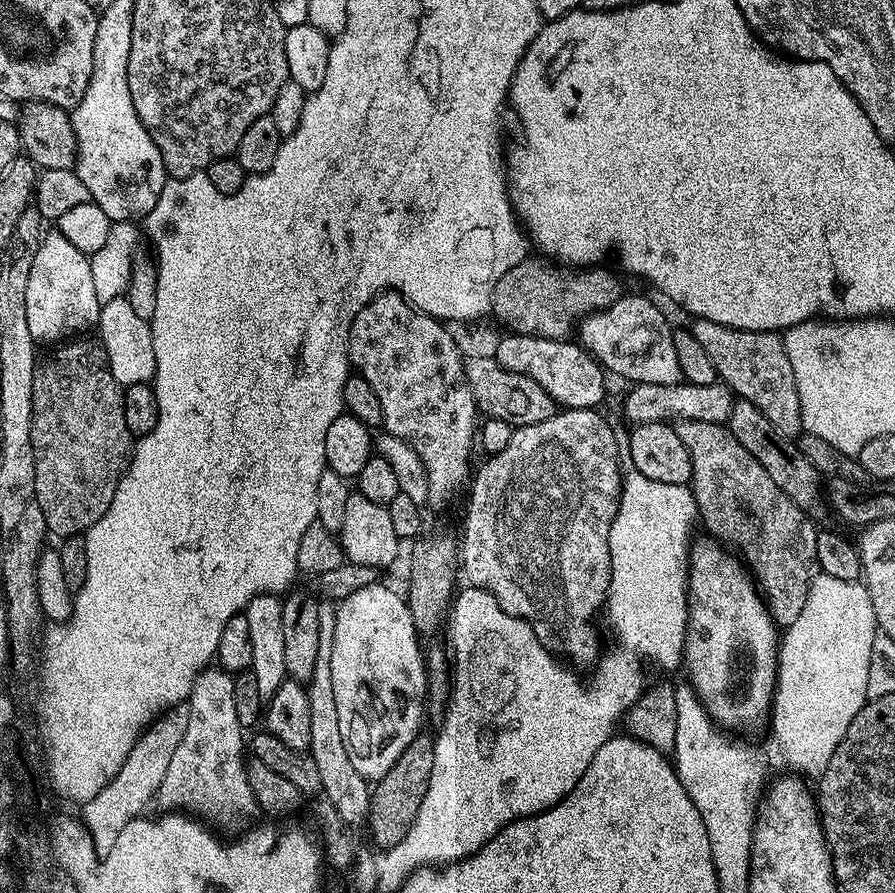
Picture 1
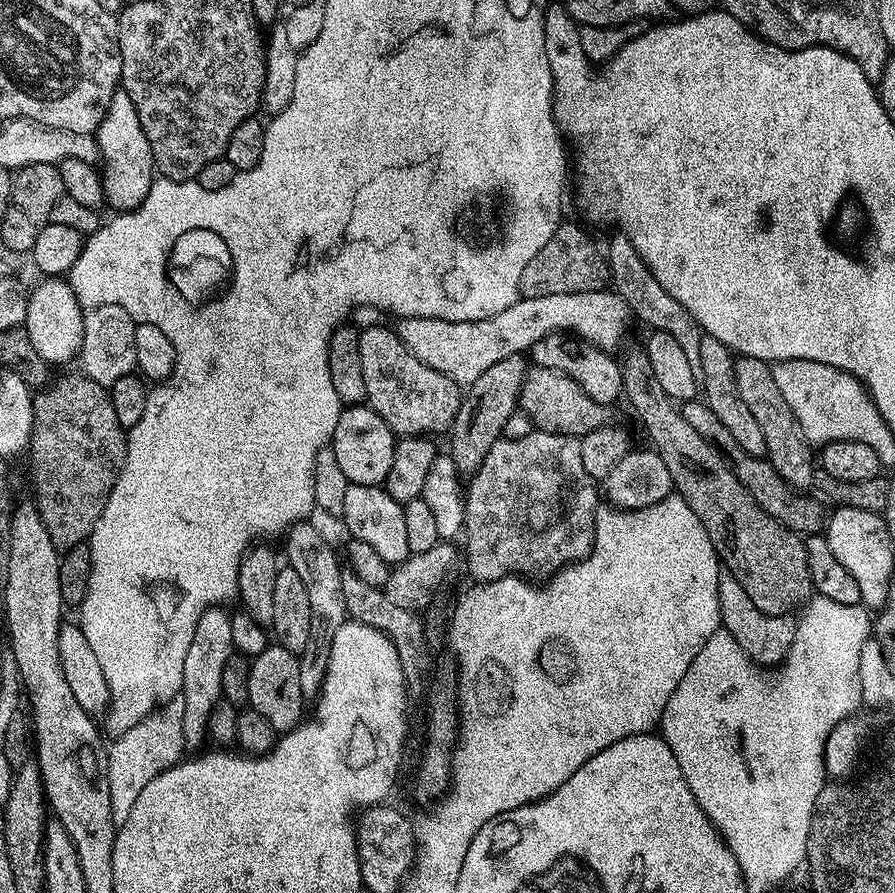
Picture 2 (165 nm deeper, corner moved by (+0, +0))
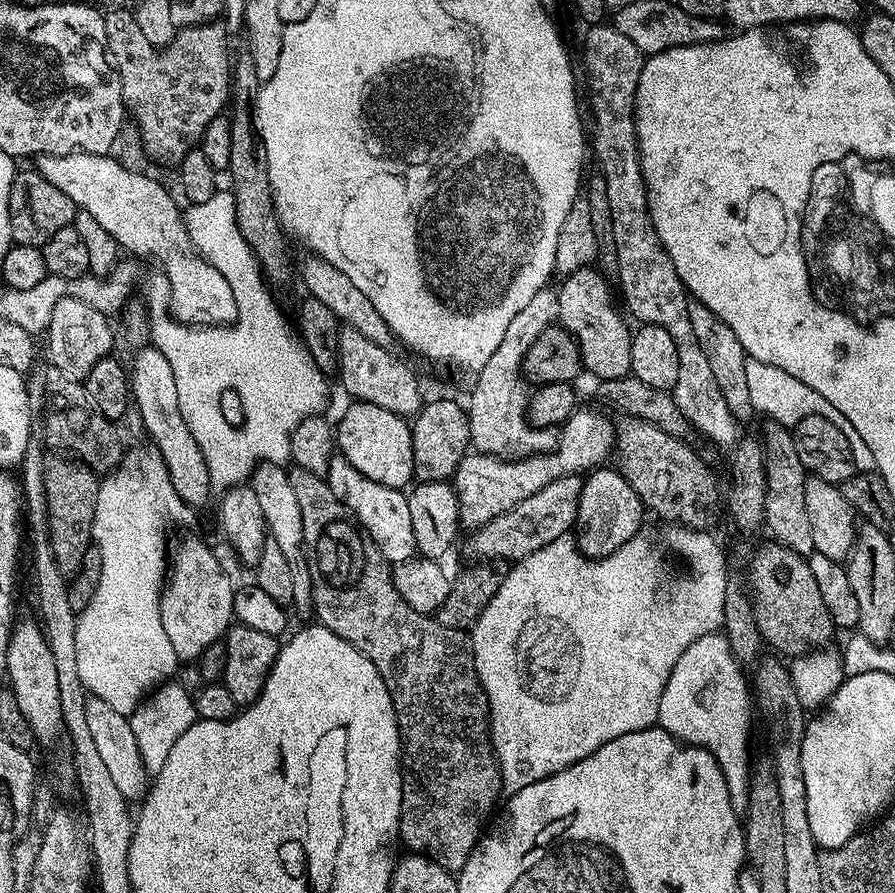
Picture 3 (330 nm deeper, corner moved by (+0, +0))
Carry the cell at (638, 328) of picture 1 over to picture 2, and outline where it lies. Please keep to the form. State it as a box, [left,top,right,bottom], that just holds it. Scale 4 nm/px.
[394,290,633,386]

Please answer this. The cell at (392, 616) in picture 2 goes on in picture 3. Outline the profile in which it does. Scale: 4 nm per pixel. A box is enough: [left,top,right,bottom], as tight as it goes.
[288,467,502,874]

